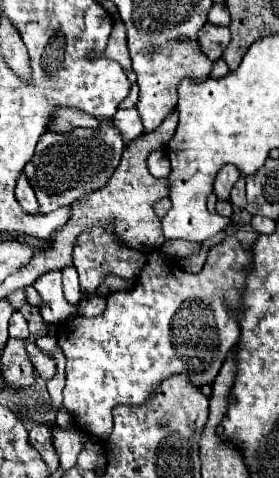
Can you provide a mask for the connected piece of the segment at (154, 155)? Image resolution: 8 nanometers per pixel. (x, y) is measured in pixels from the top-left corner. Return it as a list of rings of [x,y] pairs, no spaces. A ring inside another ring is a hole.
[[[162,150],[153,151],[147,159],[147,165],[150,173],[157,178],[167,178],[171,170],[167,154]]]

